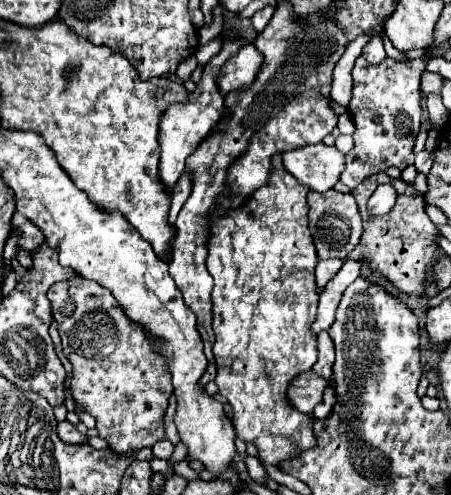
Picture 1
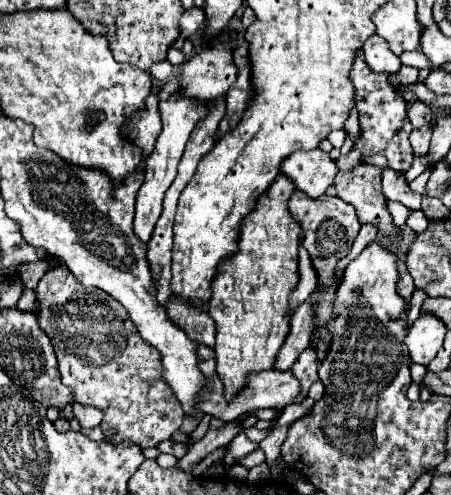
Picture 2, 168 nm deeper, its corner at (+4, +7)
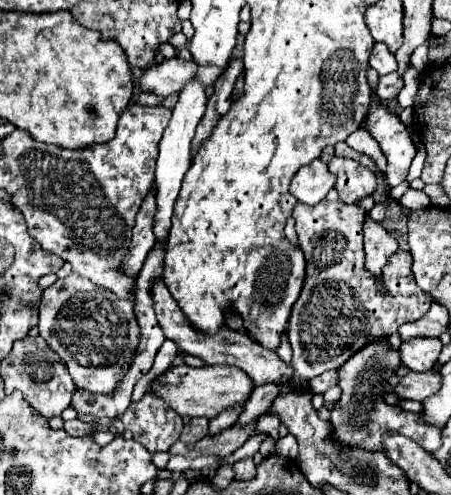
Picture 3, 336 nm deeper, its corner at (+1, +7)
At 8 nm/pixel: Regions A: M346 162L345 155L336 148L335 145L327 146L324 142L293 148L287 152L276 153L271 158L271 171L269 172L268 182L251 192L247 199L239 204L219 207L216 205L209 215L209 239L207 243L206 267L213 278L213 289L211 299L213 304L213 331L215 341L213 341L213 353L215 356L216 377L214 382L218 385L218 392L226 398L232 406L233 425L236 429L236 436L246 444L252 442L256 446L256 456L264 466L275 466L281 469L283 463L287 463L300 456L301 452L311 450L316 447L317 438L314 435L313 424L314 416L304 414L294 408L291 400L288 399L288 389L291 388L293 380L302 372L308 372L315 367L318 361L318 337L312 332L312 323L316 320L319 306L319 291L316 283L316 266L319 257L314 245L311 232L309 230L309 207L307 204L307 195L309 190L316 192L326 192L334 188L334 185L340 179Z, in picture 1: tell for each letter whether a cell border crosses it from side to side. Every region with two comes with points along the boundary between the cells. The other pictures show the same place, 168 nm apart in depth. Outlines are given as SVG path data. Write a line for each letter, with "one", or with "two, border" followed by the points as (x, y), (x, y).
A: two, border (282, 153), (282, 165), (298, 181), (310, 189)

